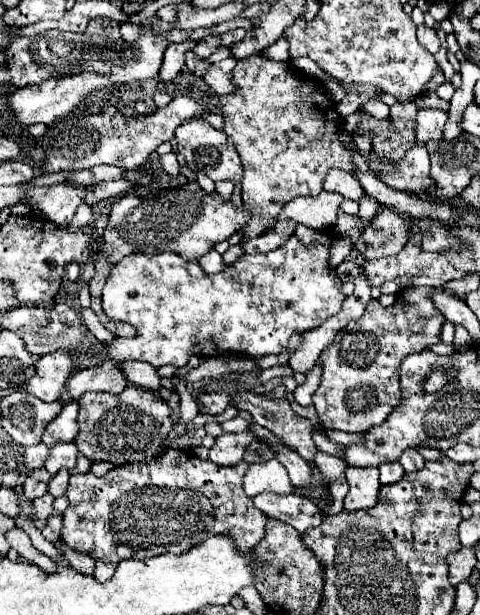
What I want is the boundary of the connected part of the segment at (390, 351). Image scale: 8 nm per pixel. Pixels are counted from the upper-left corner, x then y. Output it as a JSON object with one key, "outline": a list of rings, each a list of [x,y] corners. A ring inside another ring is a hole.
{"outline":[[[413,286],[403,288],[397,296],[397,302],[389,308],[383,308],[379,300],[371,300],[365,314],[357,322],[349,322],[343,330],[337,332],[333,344],[329,344],[321,354],[323,364],[323,380],[319,390],[313,396],[313,404],[317,408],[319,420],[327,430],[341,432],[367,432],[373,426],[385,422],[385,418],[399,406],[401,402],[401,386],[399,386],[399,366],[405,356],[427,350],[429,346],[439,342],[439,330],[445,324],[445,316],[433,306],[429,300],[429,288]]]}

